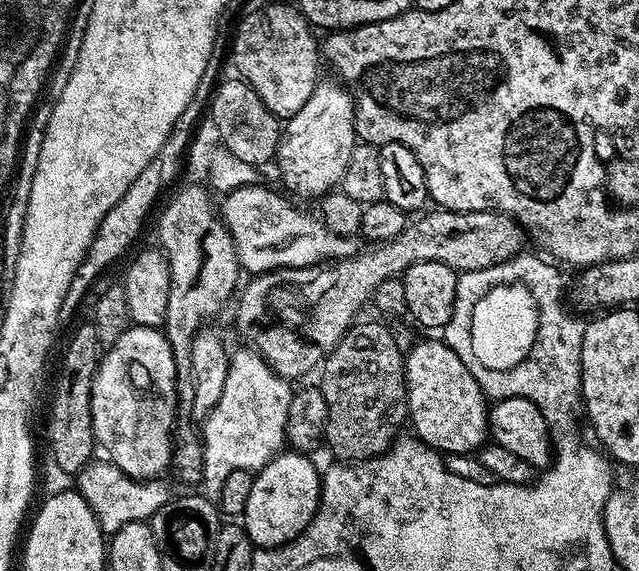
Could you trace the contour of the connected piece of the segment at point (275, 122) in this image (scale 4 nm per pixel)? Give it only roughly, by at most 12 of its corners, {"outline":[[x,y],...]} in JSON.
{"outline":[[222,80],[213,125],[231,155],[272,162],[282,122],[247,82]]}

